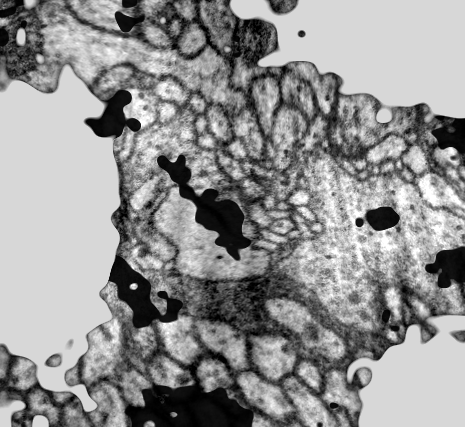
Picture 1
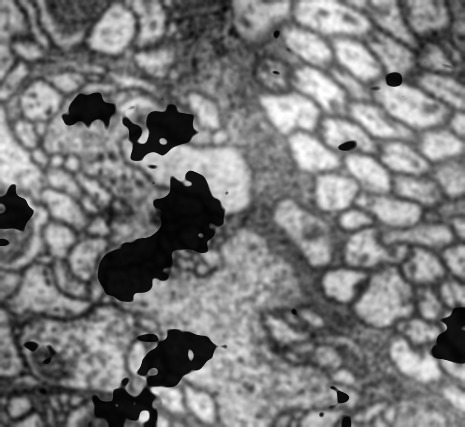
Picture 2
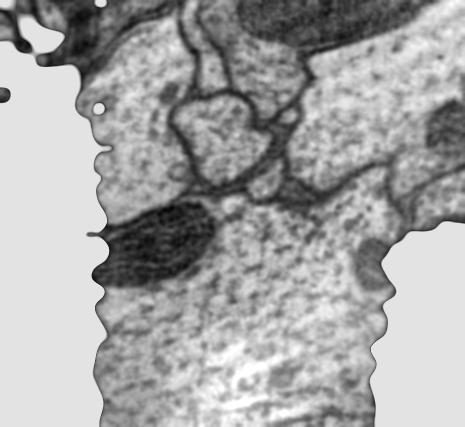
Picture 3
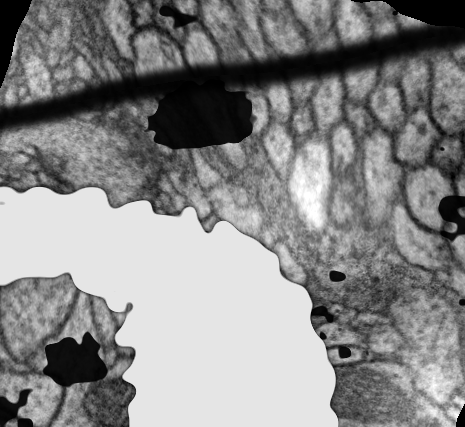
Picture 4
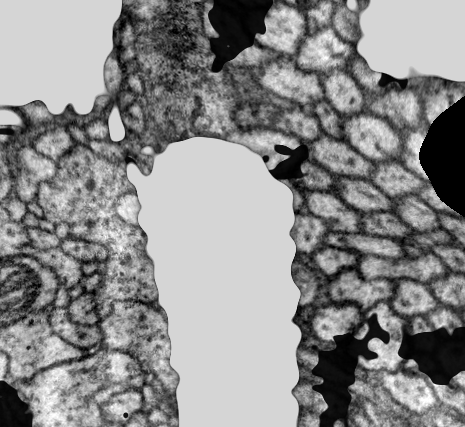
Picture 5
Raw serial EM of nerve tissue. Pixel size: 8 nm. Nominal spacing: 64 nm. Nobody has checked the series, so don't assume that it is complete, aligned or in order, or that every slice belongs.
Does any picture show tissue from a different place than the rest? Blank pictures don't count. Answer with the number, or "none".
3

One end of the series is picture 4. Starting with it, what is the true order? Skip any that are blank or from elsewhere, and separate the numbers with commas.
4, 5, 2, 1

